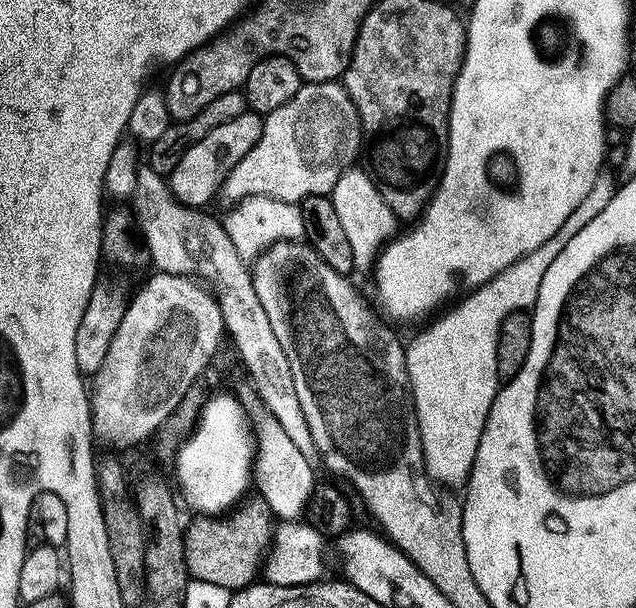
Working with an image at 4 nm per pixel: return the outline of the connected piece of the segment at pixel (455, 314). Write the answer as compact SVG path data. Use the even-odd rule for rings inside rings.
M608 171L600 172L596 183L592 183L592 191L580 199L576 211L564 219L564 227L559 227L552 239L540 243L536 251L497 273L488 284L471 288L467 292L470 294L455 309L447 308L439 321L431 320L431 325L413 338L413 349L407 351L404 358L404 372L411 376L417 389L416 412L422 416L420 443L426 474L439 485L458 491L469 482L480 435L500 388L497 349L505 317L533 310L540 283L544 283L544 271L552 267L552 259L568 247L568 239L572 239L576 231L588 227L588 223L608 207L615 188L616 180Z

